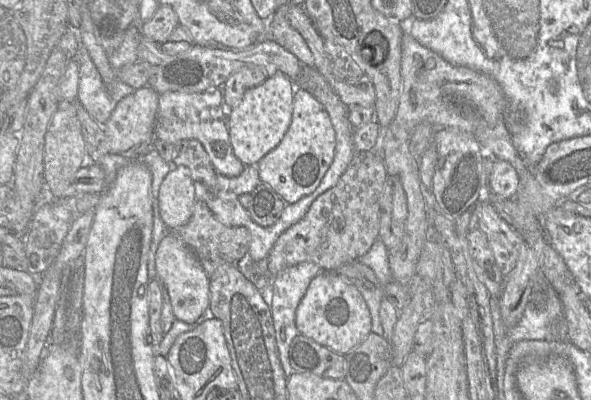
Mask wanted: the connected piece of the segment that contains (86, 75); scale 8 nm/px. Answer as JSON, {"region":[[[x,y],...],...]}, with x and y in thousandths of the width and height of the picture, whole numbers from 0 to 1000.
{"region":[[[137,103],[127,145],[134,160],[130,250],[159,300],[178,313],[198,260],[222,235],[225,220],[201,198],[179,213]]]}

